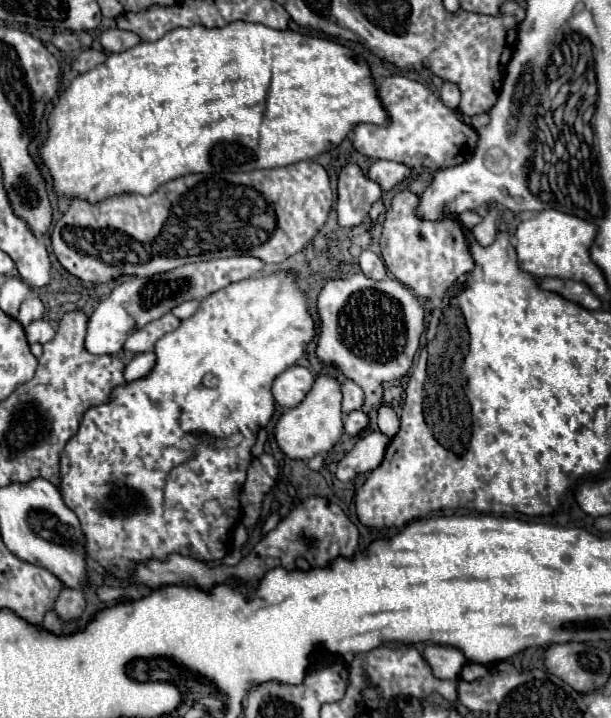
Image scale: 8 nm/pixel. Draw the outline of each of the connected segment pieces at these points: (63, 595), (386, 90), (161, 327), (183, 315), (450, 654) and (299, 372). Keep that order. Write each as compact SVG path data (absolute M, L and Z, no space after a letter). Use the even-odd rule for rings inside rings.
M62 589L54 611L60 617L60 621L76 621L82 617L84 611L84 591L82 589Z
M392 75L376 79L376 89L378 99L388 113L388 125L380 127L372 123L356 123L352 127L350 141L358 153L372 159L396 161L414 171L422 171L422 167L438 171L444 167L460 165L472 157L478 141L474 127L462 123L456 113L450 111L422 83L406 79L402 75Z
M168 313L168 315L160 317L158 321L152 321L152 323L148 323L146 327L134 331L134 333L126 339L124 349L132 351L132 353L146 353L146 351L154 351L156 339L160 339L162 335L174 331L178 325L180 325L180 321L178 321L172 313Z
M186 301L182 305L178 305L176 309L172 309L172 313L178 317L178 319L188 319L194 315L194 311L198 309L198 301Z
M426 645L424 657L432 667L432 673L436 679L456 681L466 663L466 657L462 655L462 651L446 645Z
M292 365L290 369L286 369L282 375L274 379L272 395L276 403L280 403L282 407L296 407L306 397L312 383L314 383L314 375L306 367Z

